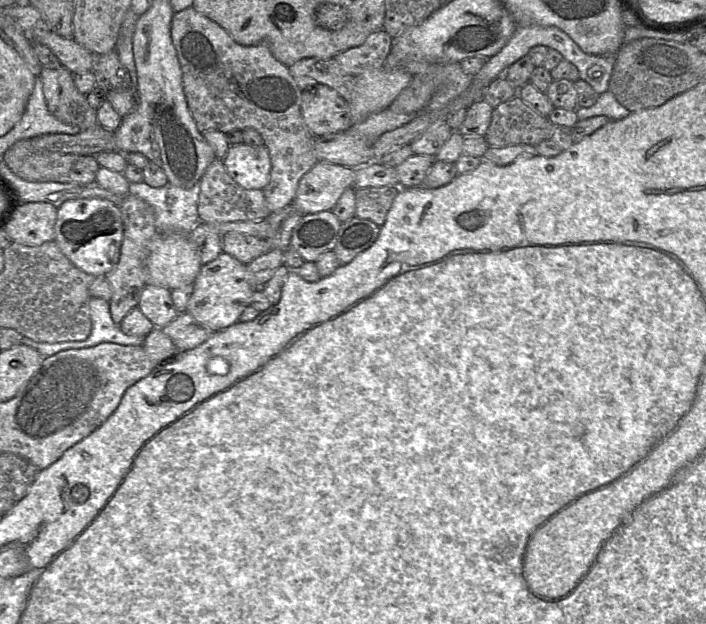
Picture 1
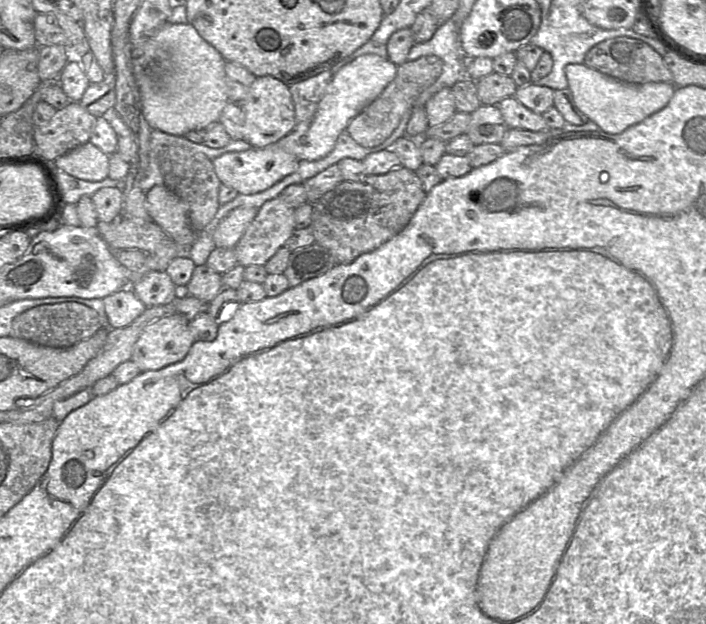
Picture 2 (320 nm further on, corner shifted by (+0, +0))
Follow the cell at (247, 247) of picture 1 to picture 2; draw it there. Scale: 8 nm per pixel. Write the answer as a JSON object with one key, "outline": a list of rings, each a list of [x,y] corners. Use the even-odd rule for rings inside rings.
{"outline":[[[203,264],[196,266],[190,281],[182,289],[182,293],[191,295],[204,302],[210,302],[223,288],[222,274]]]}

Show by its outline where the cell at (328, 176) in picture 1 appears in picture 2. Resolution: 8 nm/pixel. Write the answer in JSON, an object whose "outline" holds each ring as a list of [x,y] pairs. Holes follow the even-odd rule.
{"outline":[[[280,196],[266,201],[234,247],[238,264],[245,268],[251,265],[264,266],[279,248],[285,246],[295,230],[294,210]]]}

